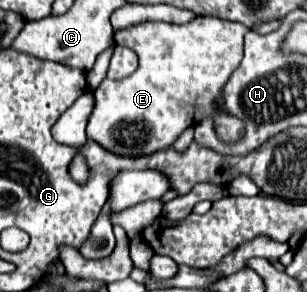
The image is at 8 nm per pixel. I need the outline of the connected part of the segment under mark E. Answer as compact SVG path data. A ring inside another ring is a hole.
M196 16L186 24L168 24L168 22L140 22L118 30L114 34L116 44L128 46L134 52L140 52L140 64L134 74L124 80L102 80L94 90L94 112L88 120L86 134L96 140L100 146L114 154L124 156L144 156L156 150L168 148L188 126L200 122L206 114L214 112L214 100L220 96L222 86L230 74L238 68L242 60L242 44L248 28L240 22L220 20L212 16Z

